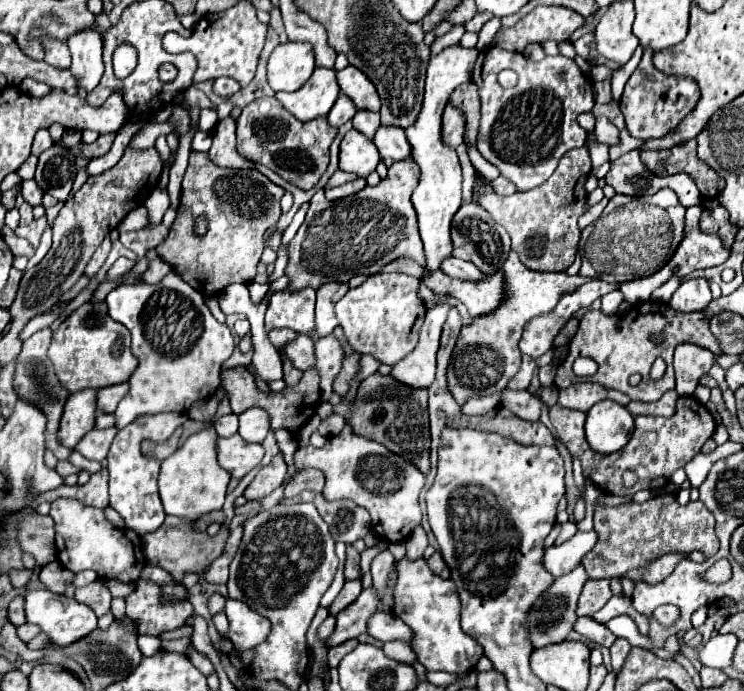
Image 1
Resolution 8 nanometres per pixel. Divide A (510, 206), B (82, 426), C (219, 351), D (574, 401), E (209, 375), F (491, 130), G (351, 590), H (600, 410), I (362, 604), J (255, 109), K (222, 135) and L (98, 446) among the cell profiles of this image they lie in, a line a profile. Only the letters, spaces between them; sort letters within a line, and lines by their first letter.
A
B
C E
D
F
G
H
I
J
K
L

